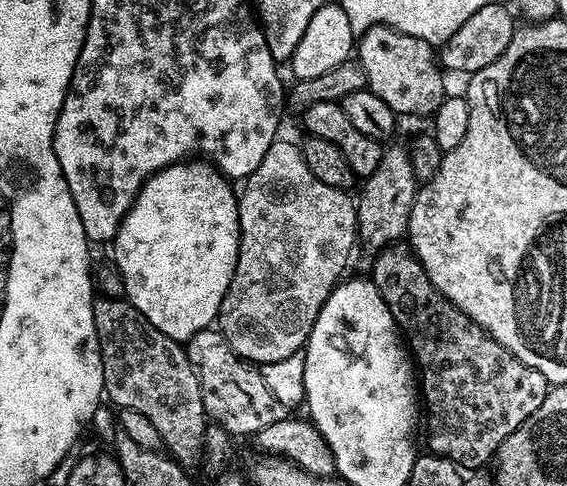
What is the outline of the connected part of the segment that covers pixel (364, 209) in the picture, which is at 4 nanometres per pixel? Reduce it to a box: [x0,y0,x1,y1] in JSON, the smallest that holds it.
[357,144,417,255]

